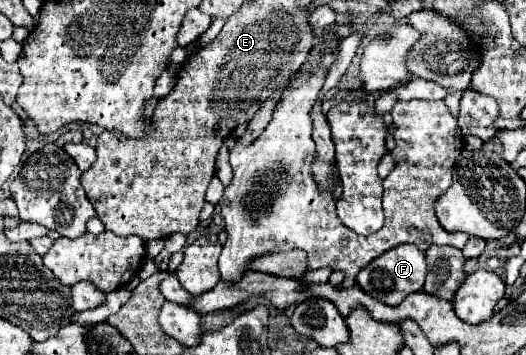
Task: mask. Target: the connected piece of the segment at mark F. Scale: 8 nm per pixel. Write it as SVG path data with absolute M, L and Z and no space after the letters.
M398 245L386 253L382 253L374 263L366 265L358 275L356 283L374 299L386 305L398 305L408 293L416 293L424 287L426 279L426 257L414 245Z

